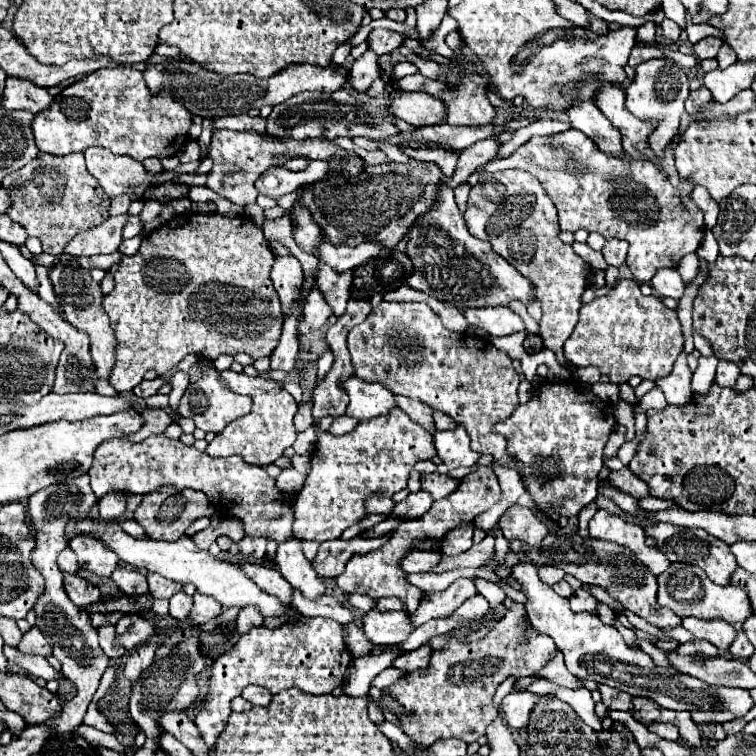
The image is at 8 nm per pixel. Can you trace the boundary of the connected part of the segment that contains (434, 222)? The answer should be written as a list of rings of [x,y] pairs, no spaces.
[[[444,181],[438,185],[434,207],[412,223],[406,235],[406,255],[414,263],[412,275],[406,279],[408,285],[456,307],[494,307],[508,305],[512,299],[526,303],[532,293],[530,279],[522,277],[506,259],[494,253],[488,243],[470,235],[456,205],[454,191],[450,191]]]

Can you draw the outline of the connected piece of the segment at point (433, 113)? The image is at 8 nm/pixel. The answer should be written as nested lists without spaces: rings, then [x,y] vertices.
[[[422,93],[396,95],[396,99],[390,105],[390,111],[414,127],[438,125],[446,121],[446,105],[442,103],[442,99]]]

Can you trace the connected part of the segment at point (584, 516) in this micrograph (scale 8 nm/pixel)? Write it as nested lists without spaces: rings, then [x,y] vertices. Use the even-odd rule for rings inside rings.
[[[593,501],[590,504],[588,504],[578,515],[579,519],[579,530],[578,534],[581,537],[584,537],[584,539],[589,538],[589,532],[588,532],[588,523],[590,519],[594,516],[596,511],[598,510],[596,503]]]

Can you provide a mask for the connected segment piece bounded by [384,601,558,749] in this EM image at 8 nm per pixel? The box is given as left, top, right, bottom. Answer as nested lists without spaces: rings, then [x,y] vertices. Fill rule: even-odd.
[[[514,601],[512,607],[506,611],[504,619],[500,619],[482,641],[468,645],[468,643],[460,643],[452,639],[446,649],[432,653],[428,669],[408,673],[404,679],[384,689],[384,693],[394,695],[406,707],[406,711],[412,713],[410,717],[400,717],[400,727],[414,743],[418,743],[418,747],[424,749],[438,739],[450,739],[450,737],[472,743],[472,741],[478,741],[486,733],[486,727],[498,717],[498,709],[492,705],[492,695],[496,687],[508,677],[520,679],[520,677],[538,673],[556,653],[558,649],[554,641],[548,635],[534,631],[534,627],[530,627],[530,623],[526,621],[526,611],[522,603]],[[520,637],[526,637],[526,641],[520,643]]]

